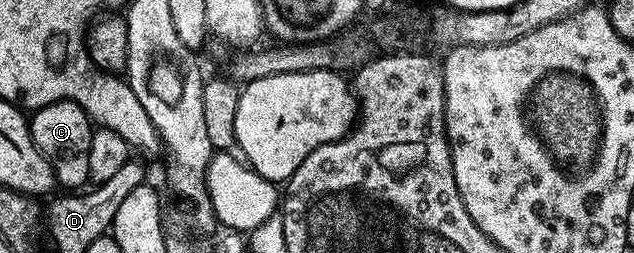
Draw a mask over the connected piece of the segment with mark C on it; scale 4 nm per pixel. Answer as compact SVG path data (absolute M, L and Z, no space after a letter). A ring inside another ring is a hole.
M55 101L35 110L31 114L30 124L34 143L50 163L57 186L65 185L68 188L65 190L68 191L76 191L87 186L90 171L90 139L94 128L94 122L87 111L73 101Z

